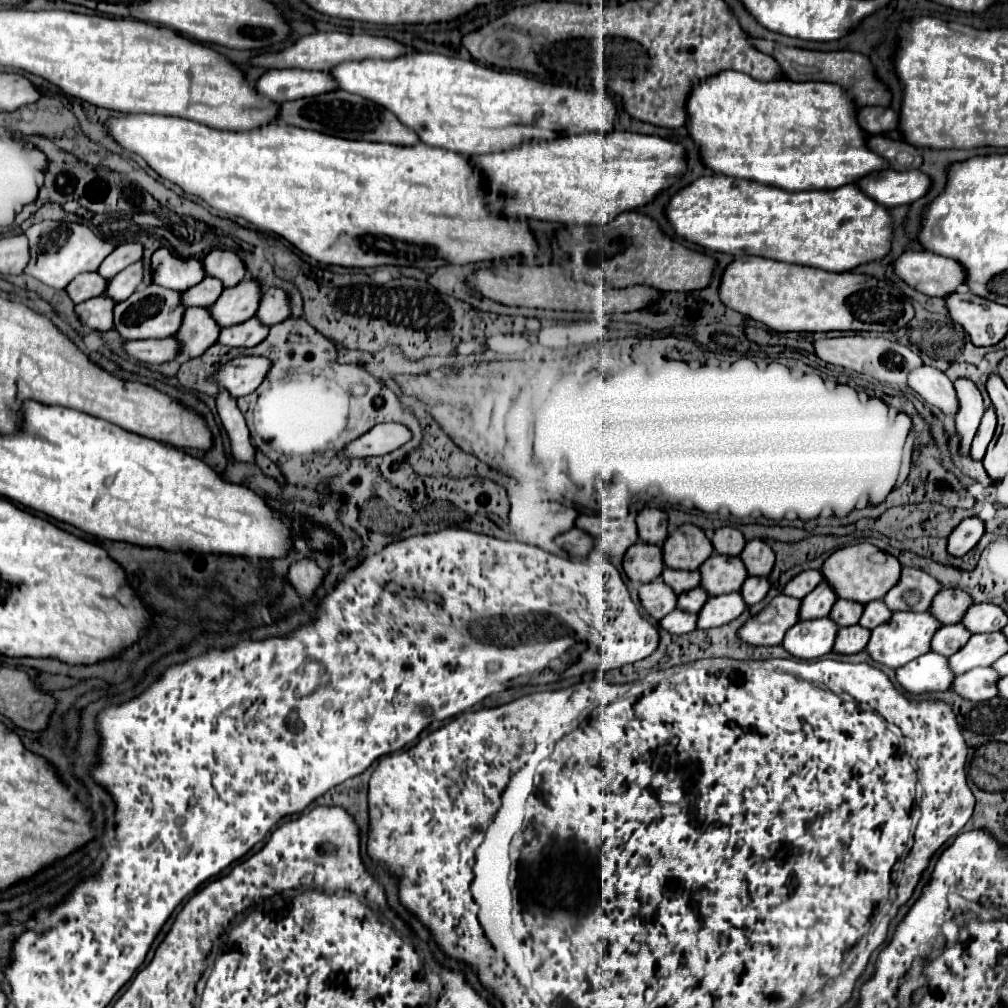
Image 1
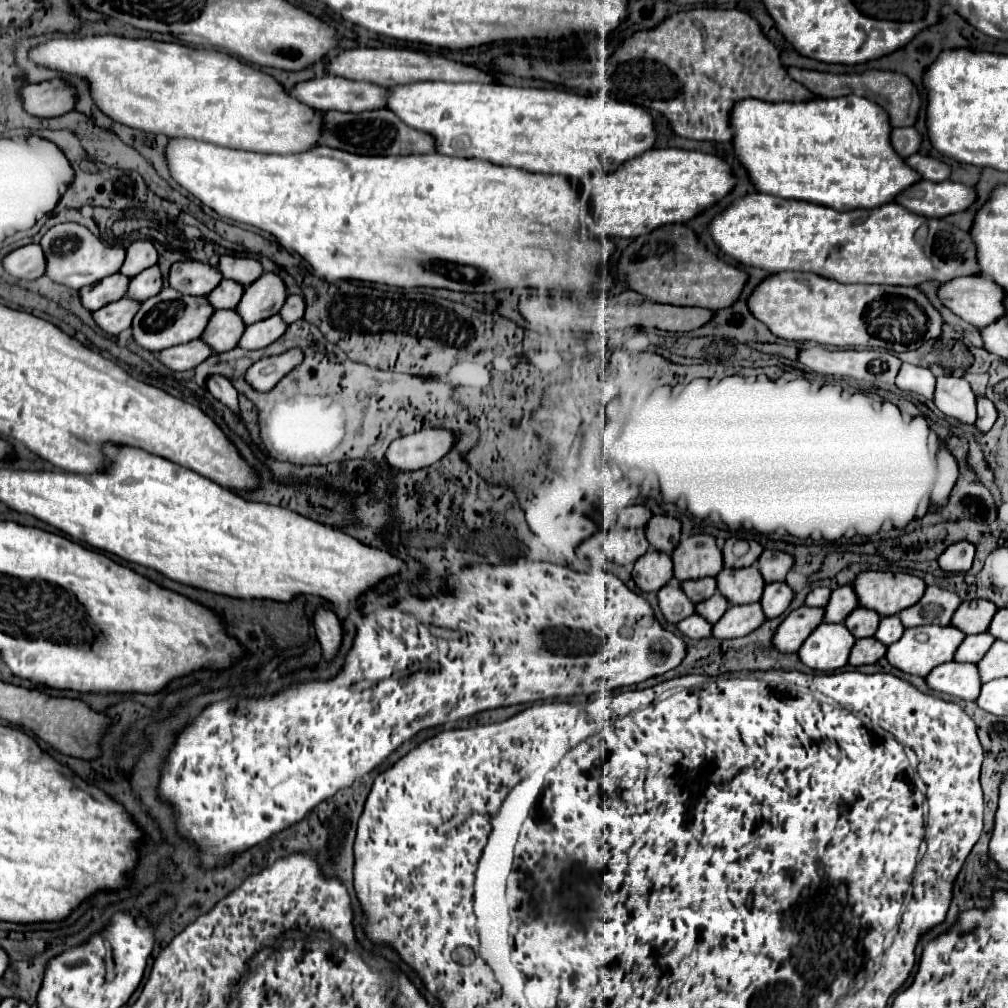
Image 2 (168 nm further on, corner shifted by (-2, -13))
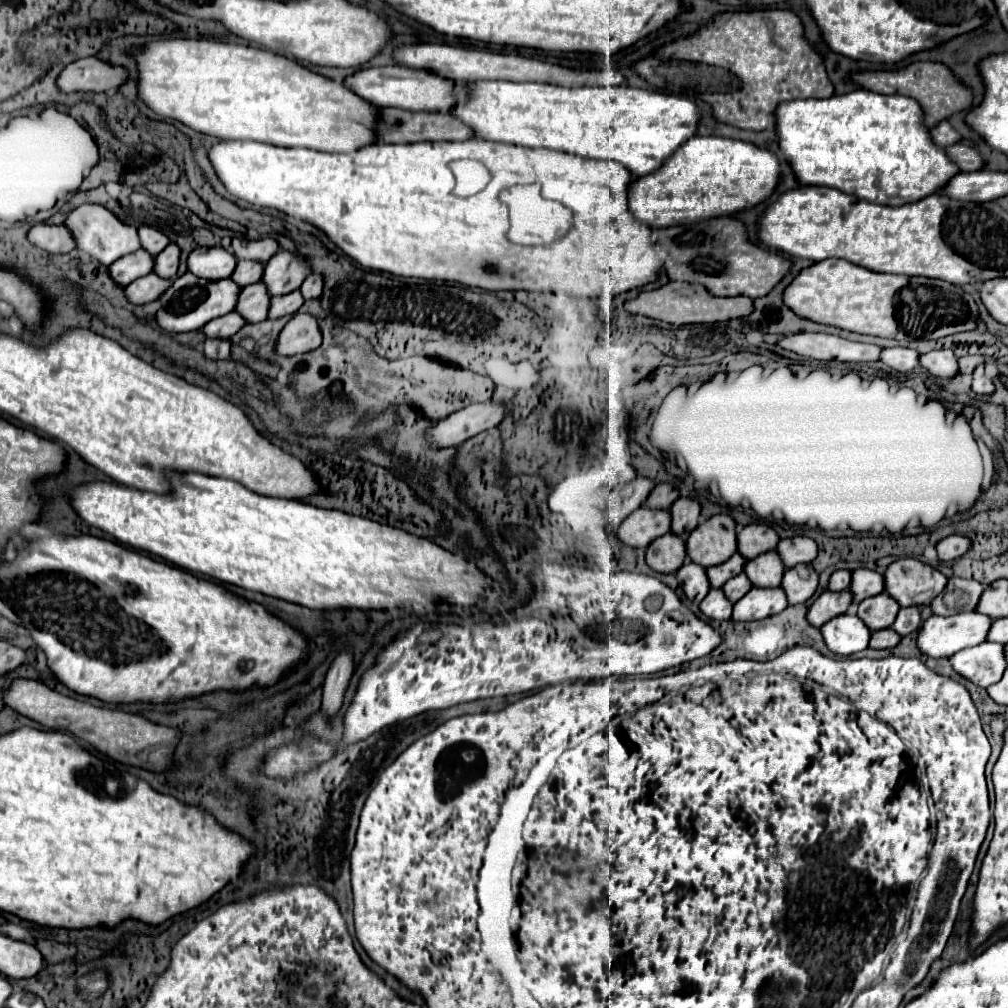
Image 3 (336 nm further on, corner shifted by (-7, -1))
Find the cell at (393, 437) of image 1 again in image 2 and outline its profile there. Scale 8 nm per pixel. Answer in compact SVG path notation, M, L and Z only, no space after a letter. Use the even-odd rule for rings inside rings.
M428 428L394 440L388 446L386 462L398 470L410 472L432 466L442 460L456 444L458 436L446 428Z

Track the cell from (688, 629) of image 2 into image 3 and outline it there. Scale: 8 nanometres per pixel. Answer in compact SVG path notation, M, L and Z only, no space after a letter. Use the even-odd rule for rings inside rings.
M709 590L707 598L703 598L703 602L699 604L699 610L711 620L729 620L731 608L733 604L725 598L721 590Z

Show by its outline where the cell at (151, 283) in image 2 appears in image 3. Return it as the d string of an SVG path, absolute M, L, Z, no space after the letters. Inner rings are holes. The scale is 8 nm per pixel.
M169 244L161 254L155 256L155 266L153 272L159 274L159 278L173 278L177 274L179 266L179 248L177 244Z

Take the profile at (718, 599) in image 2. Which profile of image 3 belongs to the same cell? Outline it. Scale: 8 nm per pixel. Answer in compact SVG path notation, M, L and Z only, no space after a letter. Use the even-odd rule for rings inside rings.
M739 574L739 576L731 578L731 580L727 580L727 582L721 586L721 590L723 590L723 594L727 594L727 598L735 604L739 598L743 598L743 596L751 590L751 582L747 580L745 574Z

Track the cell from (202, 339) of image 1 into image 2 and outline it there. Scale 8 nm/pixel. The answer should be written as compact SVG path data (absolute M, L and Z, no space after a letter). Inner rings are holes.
M216 310L214 318L210 318L210 326L206 326L202 336L206 342L210 342L210 346L214 346L216 352L226 352L240 342L244 330L246 324L236 310Z

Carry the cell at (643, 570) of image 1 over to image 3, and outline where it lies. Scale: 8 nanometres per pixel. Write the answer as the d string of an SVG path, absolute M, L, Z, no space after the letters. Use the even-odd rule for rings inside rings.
M669 532L649 544L645 562L659 574L673 574L685 562L685 542Z

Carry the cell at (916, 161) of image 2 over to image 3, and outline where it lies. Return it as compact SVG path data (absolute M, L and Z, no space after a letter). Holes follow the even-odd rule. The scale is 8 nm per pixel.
M965 144L947 146L945 154L947 154L947 158L951 158L951 162L955 162L959 166L961 172L973 172L983 166L981 156L971 146L965 146Z

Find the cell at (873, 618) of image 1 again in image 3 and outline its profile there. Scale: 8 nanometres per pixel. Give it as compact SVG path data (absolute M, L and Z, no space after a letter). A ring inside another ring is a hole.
M901 608L895 622L891 624L891 628L899 636L907 636L907 634L915 632L919 626L921 626L921 614L917 608Z

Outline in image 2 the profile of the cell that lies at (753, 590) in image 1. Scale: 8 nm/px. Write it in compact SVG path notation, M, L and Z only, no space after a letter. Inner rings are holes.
M772 582L772 584L766 584L766 590L760 602L766 618L776 618L790 606L792 600L794 600L794 590L786 582Z

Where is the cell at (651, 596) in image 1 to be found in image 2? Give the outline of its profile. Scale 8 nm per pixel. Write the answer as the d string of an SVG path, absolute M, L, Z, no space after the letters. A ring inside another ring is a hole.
M672 580L672 584L668 582L660 592L658 592L658 600L660 600L660 610L664 612L666 620L672 624L678 624L680 620L684 620L686 616L694 614L694 602L684 594L684 590L680 588L680 584L674 584L676 580Z

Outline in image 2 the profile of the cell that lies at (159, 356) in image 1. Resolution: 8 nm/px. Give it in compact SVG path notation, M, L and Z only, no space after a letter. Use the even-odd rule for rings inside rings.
M196 338L186 344L162 350L160 360L170 370L190 370L190 368L196 368L198 364L202 364L212 354L214 354L214 350L202 338Z

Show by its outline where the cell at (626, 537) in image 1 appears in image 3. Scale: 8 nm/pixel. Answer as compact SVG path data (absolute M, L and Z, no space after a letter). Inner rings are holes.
M639 508L617 528L617 538L631 548L647 548L655 538L669 532L671 516L667 510Z

